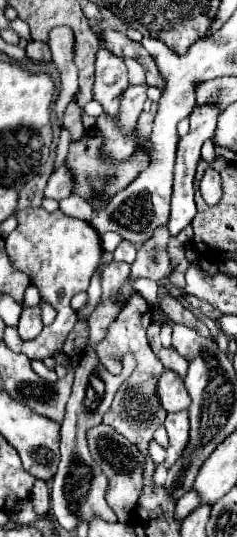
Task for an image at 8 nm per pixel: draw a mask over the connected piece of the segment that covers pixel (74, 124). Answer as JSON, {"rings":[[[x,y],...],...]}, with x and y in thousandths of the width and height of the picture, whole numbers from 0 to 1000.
{"rings":[[[321,199],[300,205],[274,205],[262,236],[283,240],[300,251],[300,263],[325,263],[354,251],[346,231],[342,201]]]}

